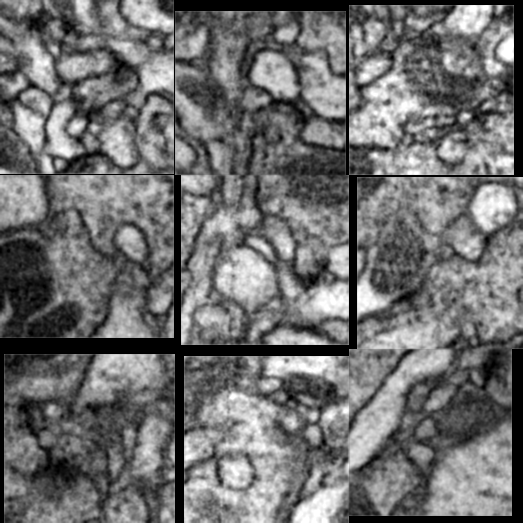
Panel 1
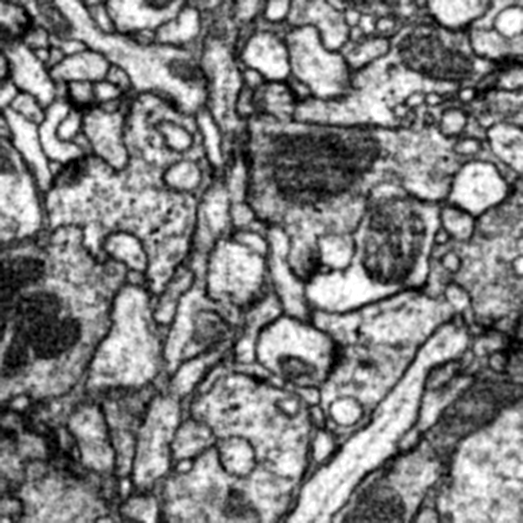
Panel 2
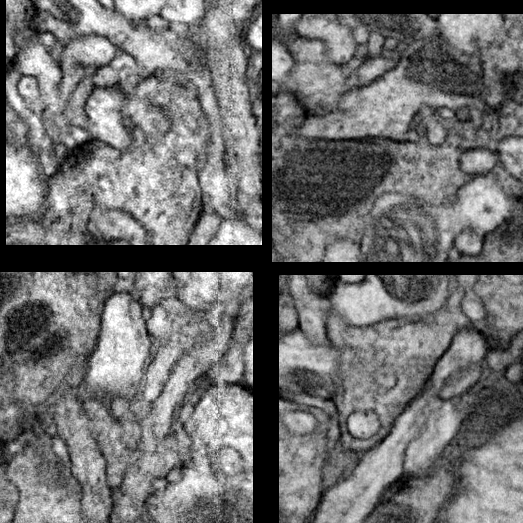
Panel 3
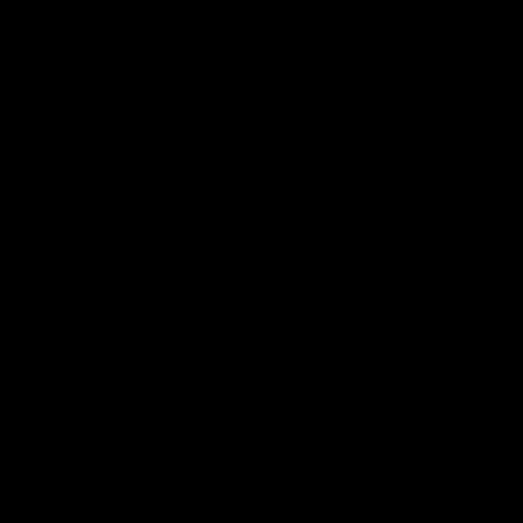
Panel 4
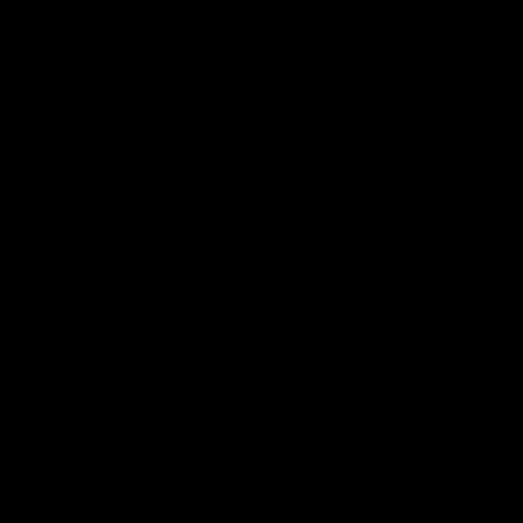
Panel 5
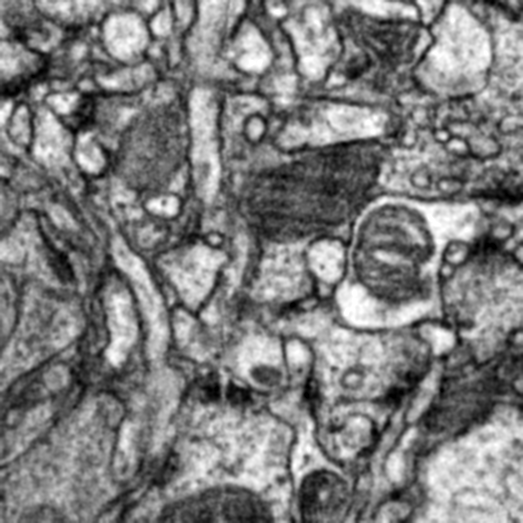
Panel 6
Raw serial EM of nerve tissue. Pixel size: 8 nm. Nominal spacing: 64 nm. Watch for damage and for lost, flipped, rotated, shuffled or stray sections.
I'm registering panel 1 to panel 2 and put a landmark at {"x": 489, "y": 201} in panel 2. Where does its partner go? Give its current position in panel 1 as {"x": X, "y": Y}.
{"x": 499, "y": 224}

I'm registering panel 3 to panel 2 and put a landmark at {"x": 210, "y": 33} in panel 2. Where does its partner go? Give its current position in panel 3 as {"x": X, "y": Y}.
{"x": 215, "y": 16}

